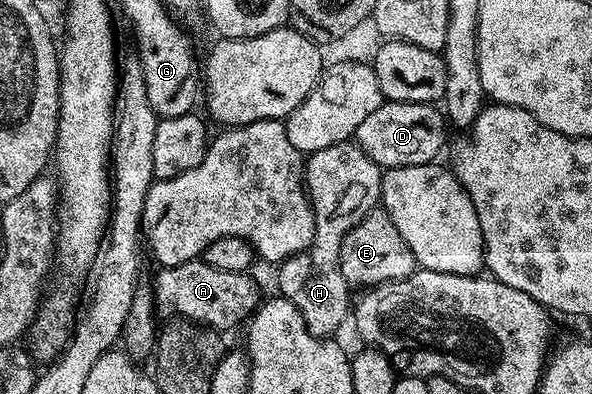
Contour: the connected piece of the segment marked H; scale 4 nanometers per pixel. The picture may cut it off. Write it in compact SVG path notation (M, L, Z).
M354 140L320 148L305 159L304 181L314 213L314 239L309 250L285 258L277 263L276 270L277 293L304 316L304 324L308 324L312 336L330 338L345 322L347 325L351 317L352 287L340 272L340 244L344 236L379 205L383 173L383 167L377 166Z

